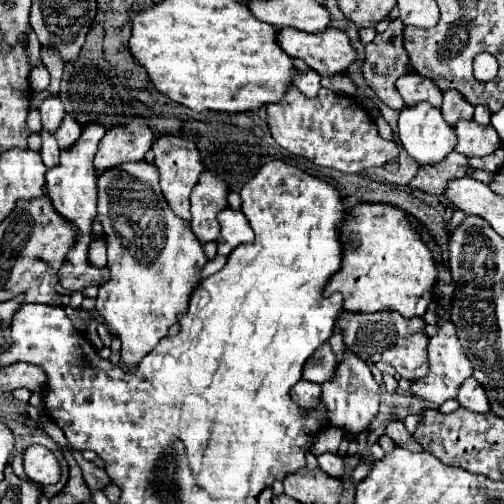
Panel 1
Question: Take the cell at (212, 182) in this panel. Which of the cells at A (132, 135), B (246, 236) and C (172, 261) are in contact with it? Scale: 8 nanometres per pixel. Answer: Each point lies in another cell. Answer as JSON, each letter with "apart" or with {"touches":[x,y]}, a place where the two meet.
{"A":"apart","B":{"touches":[218,222]},"C":{"touches":[194,234]}}

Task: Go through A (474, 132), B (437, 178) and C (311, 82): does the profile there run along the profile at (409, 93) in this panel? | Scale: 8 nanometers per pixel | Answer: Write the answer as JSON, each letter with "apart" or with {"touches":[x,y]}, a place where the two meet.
{"A":"apart","B":"apart","C":"apart"}

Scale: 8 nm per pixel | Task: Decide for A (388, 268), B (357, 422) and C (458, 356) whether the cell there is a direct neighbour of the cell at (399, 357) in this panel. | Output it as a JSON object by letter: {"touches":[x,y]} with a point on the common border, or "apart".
{"A":{"touches":[383,310]},"B":{"touches":[357,355]},"C":{"touches":[427,360]}}

